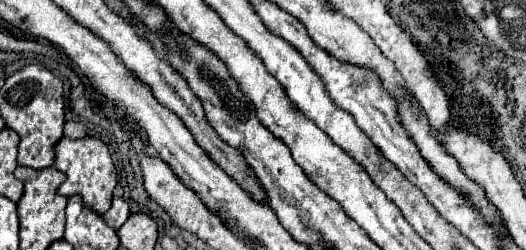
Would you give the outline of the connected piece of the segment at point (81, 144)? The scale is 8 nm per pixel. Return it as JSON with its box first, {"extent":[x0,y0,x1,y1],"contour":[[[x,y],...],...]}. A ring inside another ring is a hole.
{"extent":[55,137,117,215],"contour":[[[61,137],[55,145],[55,167],[67,175],[65,183],[59,187],[61,195],[65,197],[81,195],[83,203],[99,215],[103,215],[111,207],[113,189],[117,185],[117,171],[113,167],[111,153],[103,141],[95,137],[81,137],[81,139]]]}

